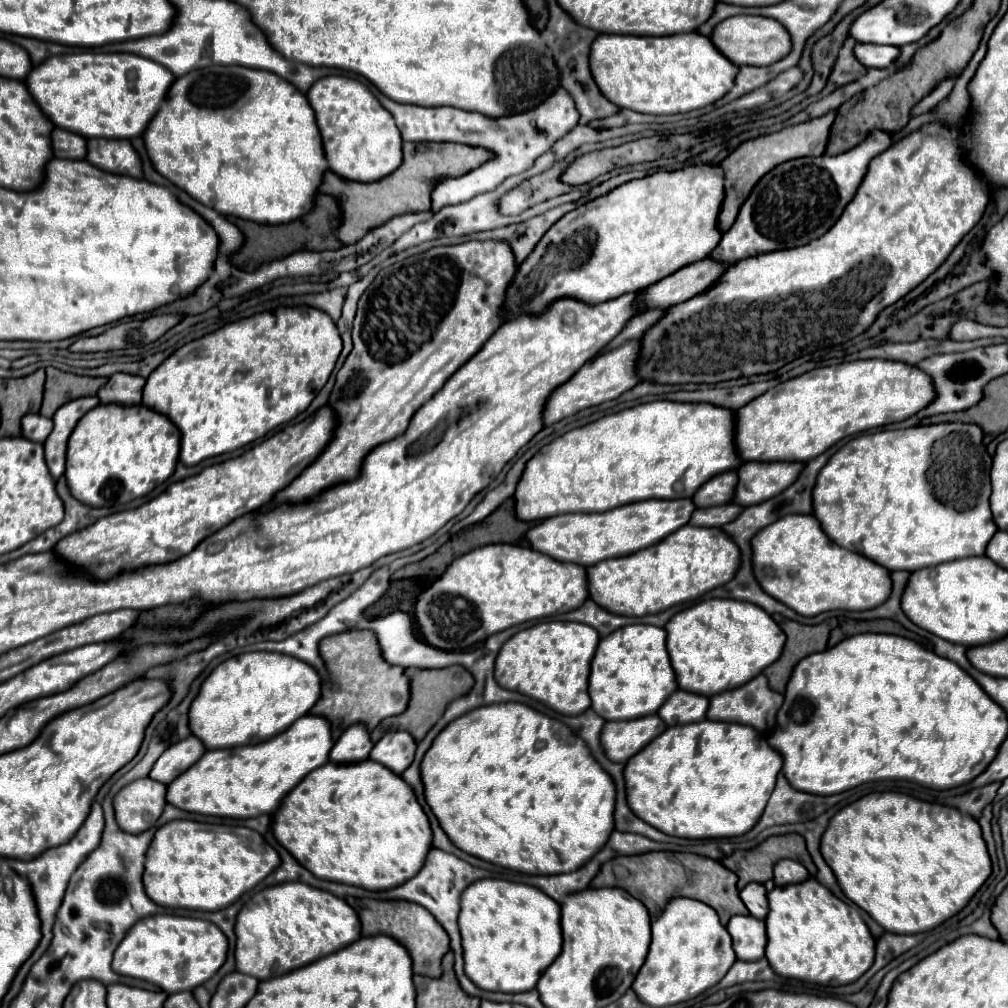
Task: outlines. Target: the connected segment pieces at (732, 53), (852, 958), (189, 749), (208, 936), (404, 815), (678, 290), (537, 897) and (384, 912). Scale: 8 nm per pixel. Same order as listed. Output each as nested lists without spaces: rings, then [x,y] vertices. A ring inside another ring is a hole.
[[[745,14],[731,16],[719,22],[715,32],[711,34],[711,42],[719,52],[723,52],[727,60],[731,60],[737,66],[743,66],[743,64],[769,66],[775,60],[781,60],[783,56],[787,56],[791,50],[789,32],[785,32],[785,28],[779,22],[763,16],[745,16]]]
[[[813,876],[807,882],[777,886],[769,892],[767,958],[771,968],[787,978],[823,986],[843,986],[861,978],[873,964],[875,938],[855,904],[839,900]]]
[[[189,736],[179,744],[171,744],[171,748],[167,748],[159,756],[159,760],[153,764],[149,772],[149,778],[161,784],[169,784],[179,774],[183,774],[191,764],[195,764],[203,754],[205,754],[205,746],[201,744],[201,740],[197,740],[195,736]]]
[[[171,914],[149,916],[149,918],[139,920],[139,924],[135,924],[127,932],[125,940],[119,944],[119,948],[115,950],[115,956],[113,956],[113,970],[121,976],[147,980],[155,986],[161,986],[167,994],[195,990],[197,986],[205,984],[225,964],[227,950],[229,950],[229,942],[227,942],[225,934],[213,922],[199,920],[199,918],[171,916]]]
[[[373,760],[357,764],[327,762],[311,770],[295,788],[283,798],[283,804],[273,814],[271,824],[275,840],[313,876],[361,886],[367,890],[385,890],[403,884],[419,872],[427,852],[431,850],[429,820],[419,806],[411,786],[401,776]]]
[[[707,256],[705,260],[699,260],[687,268],[681,268],[681,272],[677,270],[675,274],[643,290],[641,304],[645,310],[671,308],[671,304],[679,304],[707,290],[729,266],[731,266],[729,262],[717,262],[711,256]]]
[[[479,880],[471,884],[461,896],[459,928],[465,950],[465,974],[483,990],[491,992],[527,992],[525,988],[535,988],[541,972],[545,972],[561,952],[561,908],[535,886],[507,882],[507,880]]]
[[[361,900],[359,906],[355,908],[363,924],[363,936],[375,936],[375,934],[393,936],[411,952],[415,974],[425,974],[431,978],[443,974],[441,958],[449,952],[449,936],[447,932],[443,932],[443,926],[431,916],[431,912],[427,912],[427,908],[419,906],[419,920],[415,904],[405,900]]]

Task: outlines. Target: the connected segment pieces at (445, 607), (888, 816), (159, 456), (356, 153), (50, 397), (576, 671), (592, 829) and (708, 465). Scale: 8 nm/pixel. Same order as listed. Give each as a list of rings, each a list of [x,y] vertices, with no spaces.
[[[489,544],[455,558],[441,578],[419,594],[415,622],[429,646],[459,652],[489,638],[493,632],[571,612],[587,596],[587,572],[583,566],[559,562],[523,546]]]
[[[899,792],[867,794],[865,798],[841,808],[829,820],[821,840],[821,854],[833,868],[845,896],[893,934],[925,932],[955,916],[993,870],[981,826],[971,814],[953,806],[923,802]]]
[[[99,404],[79,420],[67,448],[65,478],[71,494],[95,508],[119,506],[161,486],[179,460],[181,432],[163,414],[143,404]]]
[[[325,76],[319,78],[305,96],[315,112],[323,154],[331,172],[345,180],[371,182],[399,168],[399,160],[403,158],[399,128],[393,116],[361,82],[345,76]]]
[[[53,366],[47,368],[47,382],[45,382],[45,398],[41,412],[43,416],[51,418],[55,410],[79,396],[95,396],[97,390],[107,382],[105,376],[77,376],[71,372],[61,372]]]
[[[539,622],[511,636],[495,660],[495,680],[501,688],[525,694],[547,704],[551,710],[575,716],[583,714],[591,700],[587,692],[589,664],[597,650],[599,634],[579,622]]]
[[[507,702],[507,704],[489,704],[479,706],[463,716],[459,720],[453,720],[431,744],[429,752],[421,760],[421,776],[423,776],[423,788],[425,788],[425,800],[439,820],[439,826],[447,834],[447,838],[463,852],[481,858],[485,862],[517,870],[523,874],[563,874],[573,872],[575,868],[581,868],[587,860],[591,860],[599,848],[609,840],[609,834],[615,828],[613,822],[613,810],[615,810],[615,786],[611,776],[597,764],[597,760],[587,750],[587,744],[563,722],[553,720],[525,704],[519,702]]]
[[[647,402],[611,416],[603,416],[587,426],[575,428],[557,436],[543,446],[523,470],[523,480],[515,490],[515,514],[519,520],[533,522],[567,512],[605,512],[615,506],[649,500],[649,498],[691,498],[709,478],[739,468],[739,456],[733,446],[735,414],[733,410],[713,404],[683,404],[683,402]]]

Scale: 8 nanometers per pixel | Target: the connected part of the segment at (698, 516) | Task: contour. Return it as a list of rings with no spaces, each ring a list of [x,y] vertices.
[[[723,504],[723,506],[713,506],[713,508],[699,508],[691,514],[689,524],[691,526],[711,526],[711,528],[721,528],[723,524],[731,522],[737,518],[737,514],[743,508],[737,504]]]

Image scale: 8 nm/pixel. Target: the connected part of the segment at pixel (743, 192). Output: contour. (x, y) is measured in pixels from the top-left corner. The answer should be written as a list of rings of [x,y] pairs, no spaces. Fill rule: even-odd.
[[[831,110],[831,112],[827,112],[819,118],[787,126],[787,128],[773,132],[773,134],[767,134],[767,136],[747,140],[737,150],[733,150],[719,164],[719,168],[725,176],[725,202],[723,202],[723,208],[721,208],[721,214],[719,214],[719,230],[725,232],[733,226],[737,212],[739,212],[741,204],[747,200],[753,186],[759,182],[759,178],[763,178],[777,164],[793,160],[793,158],[803,158],[803,156],[821,156],[827,148],[827,140],[829,140],[829,132],[831,132],[831,124],[833,124],[835,116],[837,116],[837,110]]]

